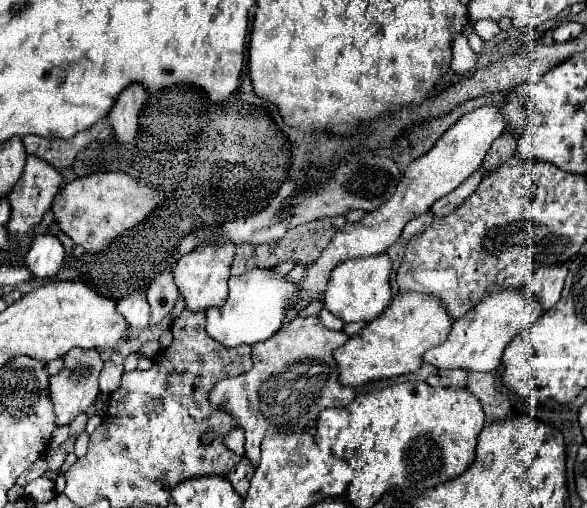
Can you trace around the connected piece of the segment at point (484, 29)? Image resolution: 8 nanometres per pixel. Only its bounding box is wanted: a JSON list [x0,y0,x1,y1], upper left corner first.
[474,19,500,39]

